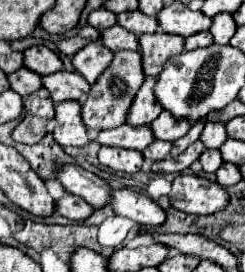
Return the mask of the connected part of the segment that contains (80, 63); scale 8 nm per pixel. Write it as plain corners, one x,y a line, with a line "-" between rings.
91,42
73,56
73,66
89,84
95,84
95,80
109,68
111,60
113,52
109,48
103,48
99,42

